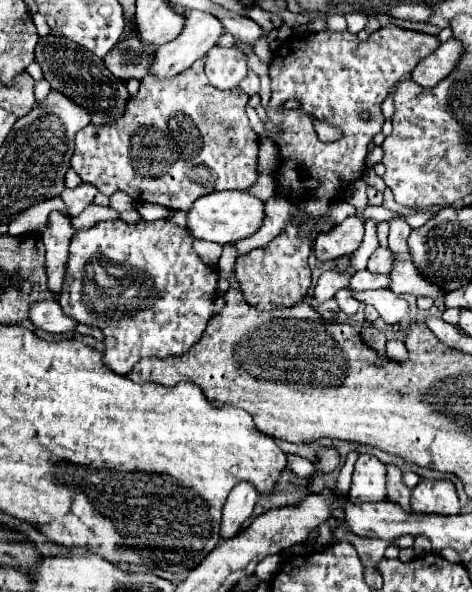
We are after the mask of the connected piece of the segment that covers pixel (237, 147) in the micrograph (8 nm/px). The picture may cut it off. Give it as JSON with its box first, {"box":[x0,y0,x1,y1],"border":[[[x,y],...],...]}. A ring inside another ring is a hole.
{"box":[71,59,259,211],"border":[[[197,59],[187,71],[171,79],[155,79],[147,75],[141,79],[141,89],[127,101],[127,111],[115,127],[87,125],[75,135],[75,151],[71,167],[85,181],[99,189],[103,195],[125,191],[135,201],[149,201],[167,209],[189,211],[191,205],[213,191],[241,189],[249,191],[257,183],[257,151],[259,137],[249,127],[245,113],[249,95],[241,89],[221,91],[215,89],[203,71],[203,59]]]}

